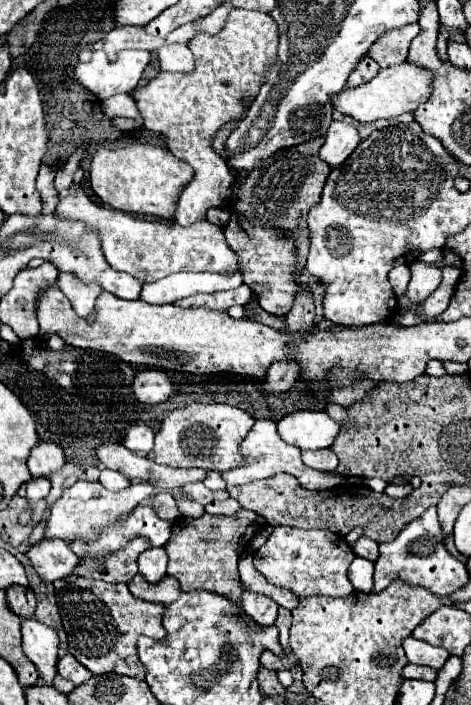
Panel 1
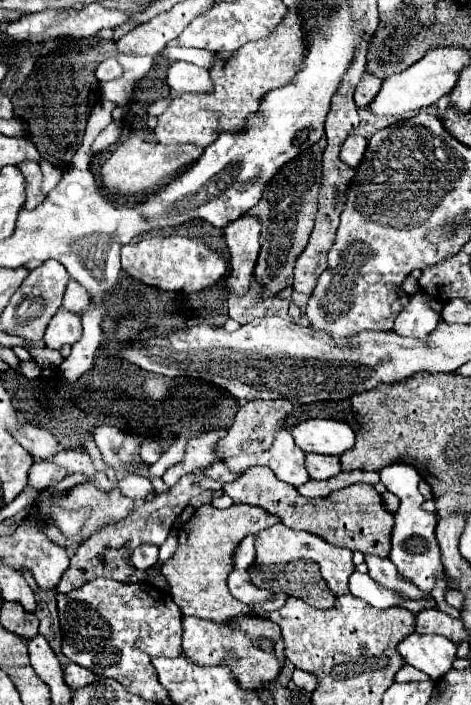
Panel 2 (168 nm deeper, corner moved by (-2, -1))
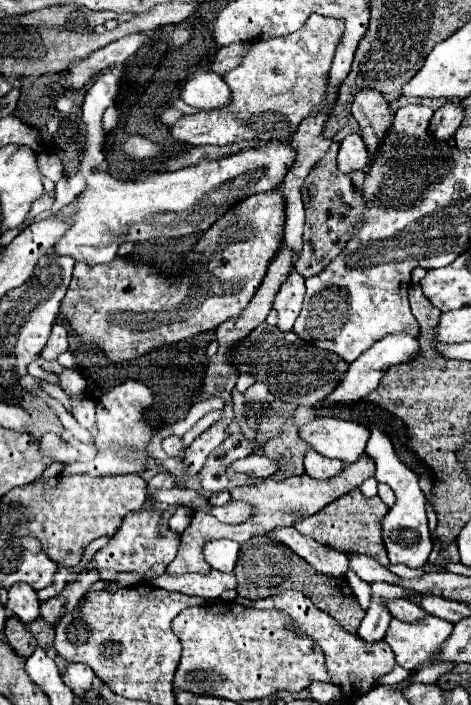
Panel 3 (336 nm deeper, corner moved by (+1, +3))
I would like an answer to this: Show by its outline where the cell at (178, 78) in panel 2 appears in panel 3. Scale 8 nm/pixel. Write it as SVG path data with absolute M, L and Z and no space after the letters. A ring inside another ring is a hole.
M191 72L181 86L181 100L197 110L221 110L229 106L229 86L215 72Z

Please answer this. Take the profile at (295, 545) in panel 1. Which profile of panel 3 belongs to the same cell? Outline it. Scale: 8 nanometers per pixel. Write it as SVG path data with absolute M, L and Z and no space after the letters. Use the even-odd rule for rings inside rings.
M279 528L267 534L271 540L283 542L289 546L295 554L305 558L315 570L327 574L327 576L345 576L347 574L347 558L345 554L337 550L329 550L327 546L315 542L313 538L307 538L299 534L295 528Z

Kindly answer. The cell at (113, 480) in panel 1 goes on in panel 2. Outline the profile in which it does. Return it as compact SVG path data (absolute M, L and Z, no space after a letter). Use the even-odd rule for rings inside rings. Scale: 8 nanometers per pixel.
M126 474L122 480L118 480L118 488L120 488L120 492L124 492L124 496L136 498L136 500L154 492L152 482L138 474Z

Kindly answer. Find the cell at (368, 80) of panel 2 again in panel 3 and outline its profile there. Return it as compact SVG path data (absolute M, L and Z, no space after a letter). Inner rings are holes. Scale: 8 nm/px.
M367 88L355 96L351 112L361 128L369 158L373 160L373 152L377 152L377 144L385 140L385 132L389 132L387 128L389 124L393 124L395 112L389 108L389 104L379 92Z

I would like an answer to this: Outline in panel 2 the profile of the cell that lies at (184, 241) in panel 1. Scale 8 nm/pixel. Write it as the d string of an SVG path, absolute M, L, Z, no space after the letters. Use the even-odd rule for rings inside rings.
M142 236L140 242L122 246L122 270L160 290L192 292L222 280L230 270L230 262L196 236Z

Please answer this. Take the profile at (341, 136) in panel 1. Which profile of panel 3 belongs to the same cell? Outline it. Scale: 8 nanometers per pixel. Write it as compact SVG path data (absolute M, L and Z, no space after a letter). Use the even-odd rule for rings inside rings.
M349 134L339 148L337 156L337 166L341 172L353 172L353 170L363 170L369 164L369 154L363 144L363 138L359 134Z

